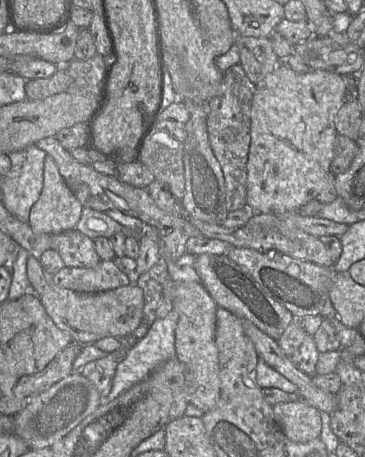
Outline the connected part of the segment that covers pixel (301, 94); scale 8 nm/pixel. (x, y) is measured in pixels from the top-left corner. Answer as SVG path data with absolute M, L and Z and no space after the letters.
M281 61L256 84L251 104L251 143L247 161L247 207L256 212L284 214L297 211L323 191L329 180L334 158L336 115L348 97L348 79L325 70L307 73L293 71Z

